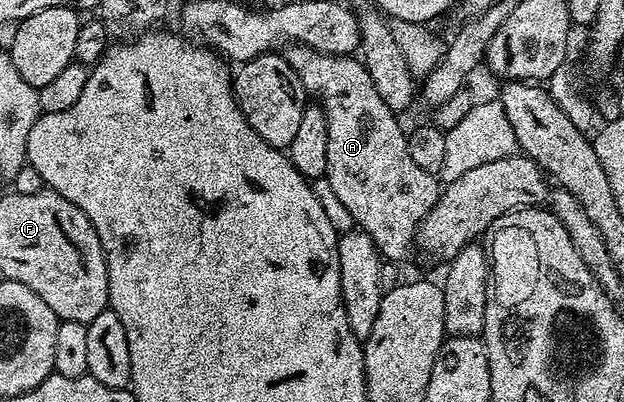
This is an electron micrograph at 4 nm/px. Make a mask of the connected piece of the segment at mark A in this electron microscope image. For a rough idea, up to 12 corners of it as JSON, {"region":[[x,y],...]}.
{"region":[[284,56],[326,113],[324,180],[387,262],[439,178],[357,56]]}

